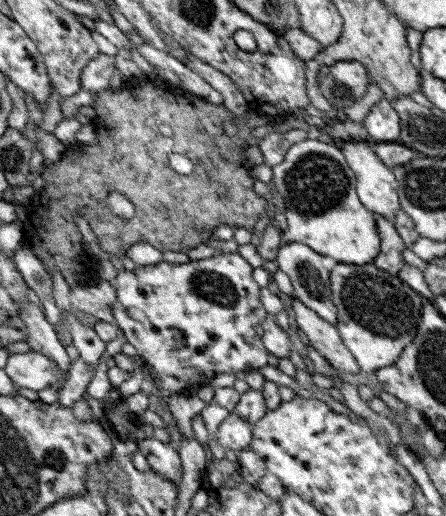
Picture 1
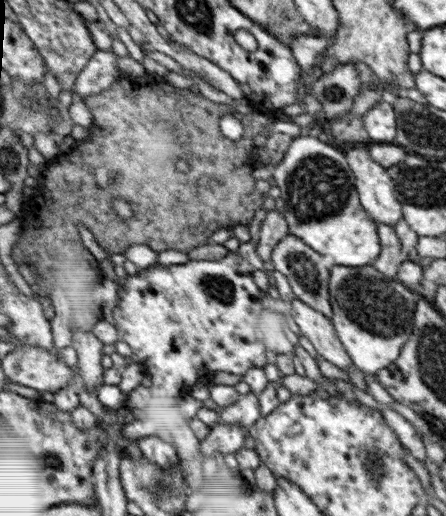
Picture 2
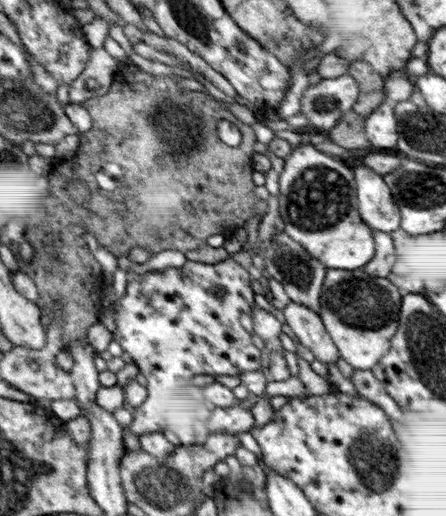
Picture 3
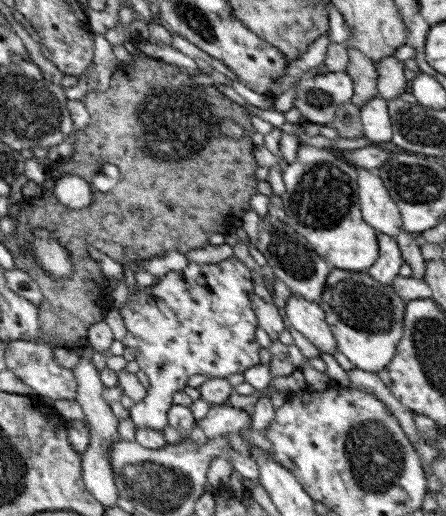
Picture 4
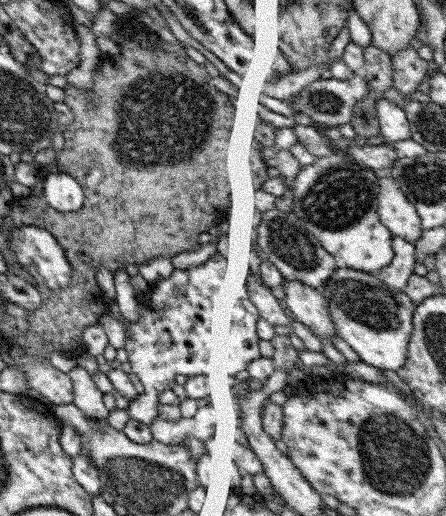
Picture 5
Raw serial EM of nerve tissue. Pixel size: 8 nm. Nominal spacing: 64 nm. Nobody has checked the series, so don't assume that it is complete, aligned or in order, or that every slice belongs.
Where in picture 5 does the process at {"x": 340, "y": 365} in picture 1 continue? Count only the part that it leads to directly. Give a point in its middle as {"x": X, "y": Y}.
{"x": 305, "y": 302}

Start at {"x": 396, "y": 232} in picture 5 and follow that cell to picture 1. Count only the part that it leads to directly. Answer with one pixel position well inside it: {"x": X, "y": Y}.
{"x": 377, "y": 188}

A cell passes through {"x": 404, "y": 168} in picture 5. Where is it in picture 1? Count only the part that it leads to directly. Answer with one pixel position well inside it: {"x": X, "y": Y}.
{"x": 431, "y": 190}

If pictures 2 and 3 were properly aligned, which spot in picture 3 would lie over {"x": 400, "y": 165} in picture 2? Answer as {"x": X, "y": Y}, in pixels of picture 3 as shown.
{"x": 402, "y": 172}

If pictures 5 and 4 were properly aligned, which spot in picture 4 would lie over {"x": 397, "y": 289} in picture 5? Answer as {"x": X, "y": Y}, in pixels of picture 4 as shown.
{"x": 383, "y": 290}

